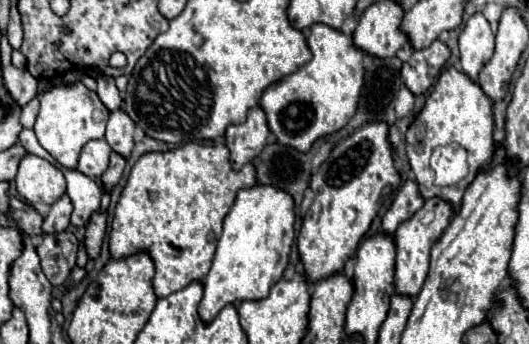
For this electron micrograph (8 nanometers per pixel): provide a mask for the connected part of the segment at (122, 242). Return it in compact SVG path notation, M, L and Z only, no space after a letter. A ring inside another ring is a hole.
M187 144L169 152L149 152L143 154L133 166L127 186L123 188L121 200L115 210L115 218L109 234L109 252L111 258L123 260L139 252L147 252L155 264L153 290L157 298L165 298L191 282L201 282L209 268L211 260L221 236L223 218L233 206L235 194L241 188L255 186L255 168L253 164L245 164L239 172L235 172L229 164L229 150L225 144Z

